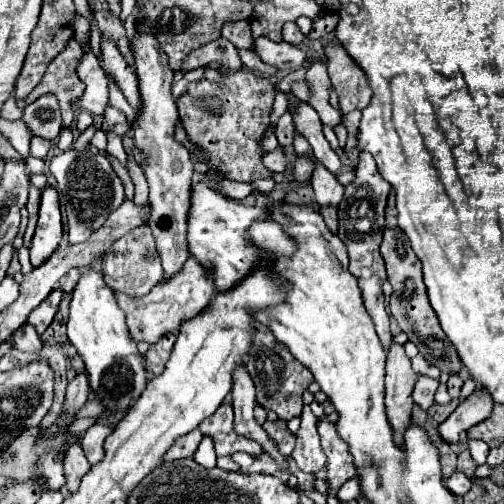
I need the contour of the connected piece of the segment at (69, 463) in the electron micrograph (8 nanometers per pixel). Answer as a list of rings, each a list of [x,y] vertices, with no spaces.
[[[72,445],[64,459],[64,473],[66,473],[66,487],[70,493],[76,493],[80,487],[82,477],[90,471],[90,463],[84,457],[84,451],[80,445]]]

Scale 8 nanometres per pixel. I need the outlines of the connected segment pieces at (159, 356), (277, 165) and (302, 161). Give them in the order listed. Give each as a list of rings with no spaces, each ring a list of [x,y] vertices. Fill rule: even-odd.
[[[166,333],[158,343],[150,345],[150,349],[146,353],[146,369],[152,375],[160,375],[164,371],[166,361],[170,357],[170,351],[174,347],[174,341],[176,341],[176,335],[174,333]]]
[[[278,145],[274,151],[266,153],[266,155],[264,155],[264,165],[266,165],[270,171],[274,171],[274,173],[284,173],[284,171],[288,169],[288,165],[290,165],[290,161],[288,161],[286,155],[284,155],[284,147]]]
[[[296,157],[292,169],[294,169],[294,179],[296,181],[306,181],[308,177],[312,177],[314,163],[310,159],[306,159],[306,157]]]

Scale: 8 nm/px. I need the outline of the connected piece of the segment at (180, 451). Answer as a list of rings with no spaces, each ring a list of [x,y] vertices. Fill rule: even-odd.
[[[196,429],[196,431],[190,431],[188,435],[182,435],[174,441],[174,445],[166,451],[164,455],[164,461],[176,461],[176,459],[186,459],[186,457],[192,457],[198,449],[202,441],[202,433]]]

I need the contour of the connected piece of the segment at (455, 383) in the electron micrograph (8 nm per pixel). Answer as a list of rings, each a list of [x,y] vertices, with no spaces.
[[[452,373],[446,385],[448,385],[450,397],[458,397],[458,395],[460,395],[460,389],[462,389],[462,385],[464,385],[464,377],[462,377],[460,373]]]

